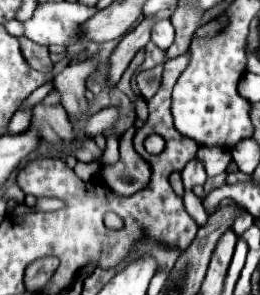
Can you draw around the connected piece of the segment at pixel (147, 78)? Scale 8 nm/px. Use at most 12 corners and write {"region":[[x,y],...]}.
{"region":[[163,65],[137,75],[137,85],[147,101],[161,85]]}

